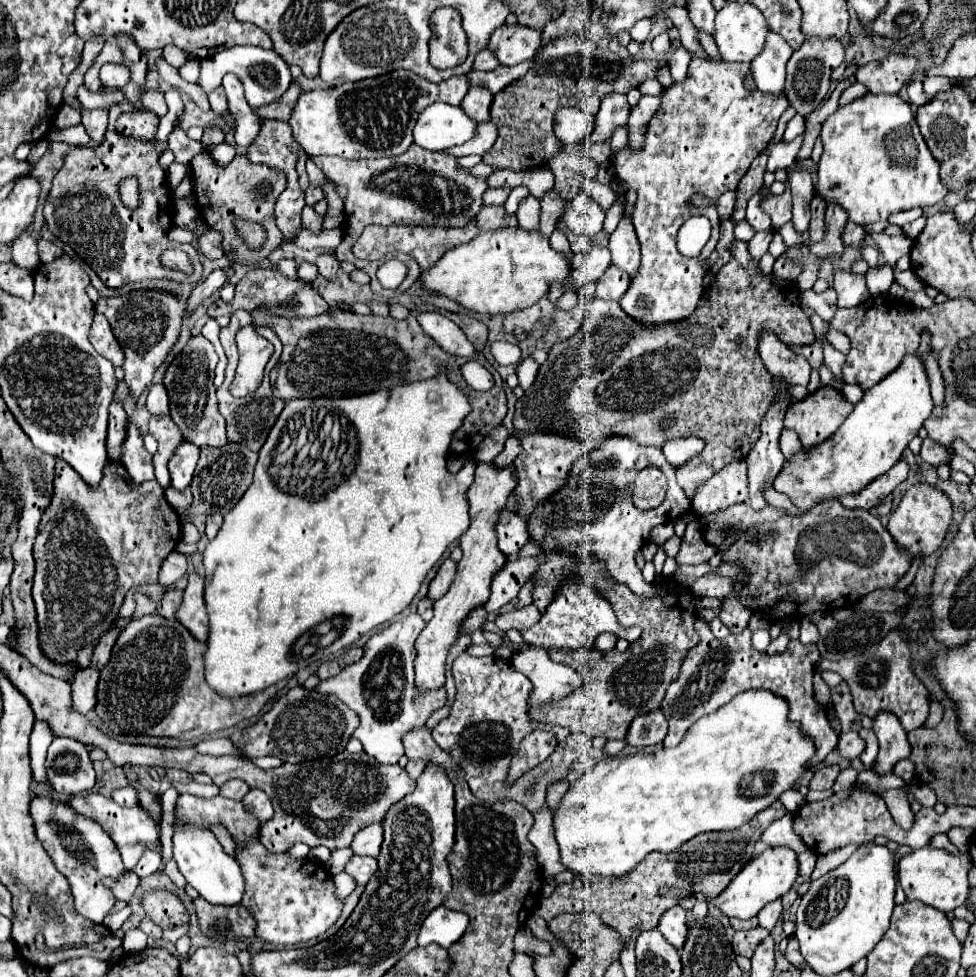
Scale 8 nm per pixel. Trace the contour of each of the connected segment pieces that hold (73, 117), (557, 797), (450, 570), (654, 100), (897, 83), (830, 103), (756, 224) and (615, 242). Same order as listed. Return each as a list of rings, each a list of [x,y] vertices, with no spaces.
[[[62,104],[62,108],[56,112],[54,126],[56,128],[70,128],[70,126],[76,126],[76,124],[80,124],[80,110],[74,110],[72,106]]]
[[[560,780],[560,782],[552,782],[550,786],[548,786],[548,794],[546,794],[546,802],[548,802],[548,806],[552,808],[552,812],[556,812],[556,804],[560,804],[560,800],[562,800],[562,796],[566,794],[566,790],[570,788],[570,784],[566,782],[566,780]]]
[[[450,558],[444,560],[444,564],[438,570],[438,574],[434,576],[434,580],[428,586],[428,598],[432,598],[432,600],[442,598],[448,592],[450,584],[454,580],[454,574],[456,574],[456,562],[450,560]]]
[[[642,96],[638,100],[638,104],[632,108],[630,118],[628,118],[628,146],[632,150],[640,150],[644,148],[644,134],[646,134],[646,126],[648,120],[656,114],[656,110],[660,108],[660,96]]]
[[[890,54],[878,62],[868,62],[856,72],[858,82],[862,82],[870,92],[898,94],[918,70],[918,60],[906,58],[902,54]]]
[[[854,76],[841,81],[831,93],[829,99],[806,117],[806,129],[804,132],[805,138],[803,145],[797,154],[797,161],[810,158],[815,140],[820,134],[822,123],[826,120],[826,118],[828,118],[830,113],[834,113],[837,110],[841,94],[855,81],[856,79]]]
[[[756,194],[750,198],[748,202],[748,210],[746,210],[746,222],[752,224],[754,230],[768,230],[770,228],[770,216],[760,208],[762,198],[756,198]]]
[[[622,218],[618,228],[610,234],[608,250],[612,254],[612,264],[634,276],[640,266],[640,244],[630,218]]]

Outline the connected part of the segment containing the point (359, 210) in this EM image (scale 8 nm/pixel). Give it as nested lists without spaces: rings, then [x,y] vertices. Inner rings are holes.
[[[412,144],[402,156],[396,158],[374,158],[374,160],[344,160],[338,156],[316,156],[312,162],[336,184],[348,188],[348,198],[344,202],[346,210],[346,232],[336,248],[336,258],[342,262],[352,262],[356,268],[364,270],[372,278],[374,294],[394,298],[404,293],[419,277],[420,266],[414,258],[402,258],[408,264],[406,278],[396,290],[386,290],[376,278],[378,262],[366,262],[352,256],[352,246],[360,232],[368,224],[382,226],[440,226],[440,228],[462,228],[472,222],[482,208],[482,194],[488,188],[484,178],[474,178],[458,168],[454,156],[440,152],[430,152]]]

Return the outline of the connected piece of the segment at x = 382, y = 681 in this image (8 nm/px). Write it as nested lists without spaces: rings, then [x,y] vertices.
[[[410,614],[382,628],[364,644],[364,656],[358,662],[346,666],[340,670],[340,674],[322,680],[316,686],[316,692],[334,694],[360,716],[360,726],[356,728],[354,738],[358,738],[364,752],[380,764],[398,764],[400,756],[404,754],[402,734],[422,726],[428,716],[446,702],[444,688],[424,696],[418,696],[414,688],[414,642],[424,626],[426,622],[420,616]]]

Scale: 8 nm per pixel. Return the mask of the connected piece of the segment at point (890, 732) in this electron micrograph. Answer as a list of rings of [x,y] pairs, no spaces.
[[[880,712],[874,718],[874,734],[878,736],[880,752],[872,764],[872,770],[884,776],[884,774],[890,774],[900,760],[908,758],[912,748],[908,744],[908,738],[900,720],[890,712]]]

